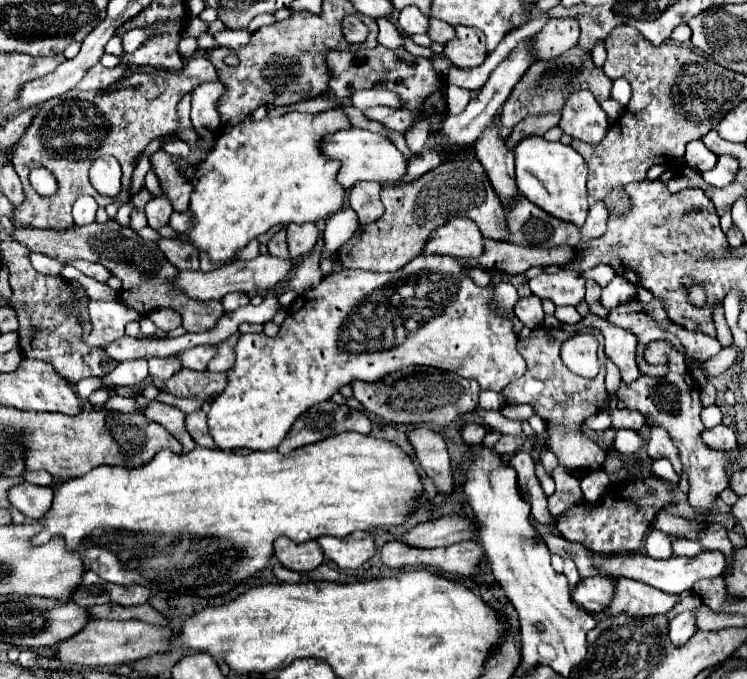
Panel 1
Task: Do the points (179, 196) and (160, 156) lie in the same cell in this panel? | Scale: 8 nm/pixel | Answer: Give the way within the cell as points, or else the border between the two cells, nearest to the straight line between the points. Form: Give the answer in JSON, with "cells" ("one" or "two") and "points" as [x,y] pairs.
{"cells":"one","points":[[163,176]]}

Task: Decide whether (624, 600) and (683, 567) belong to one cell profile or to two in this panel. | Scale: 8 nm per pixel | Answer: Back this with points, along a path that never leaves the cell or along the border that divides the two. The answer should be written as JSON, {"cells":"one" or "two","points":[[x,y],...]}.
{"cells":"two","points":[[614,579],[630,578],[645,582],[645,584],[658,588],[667,594],[681,595]]}

